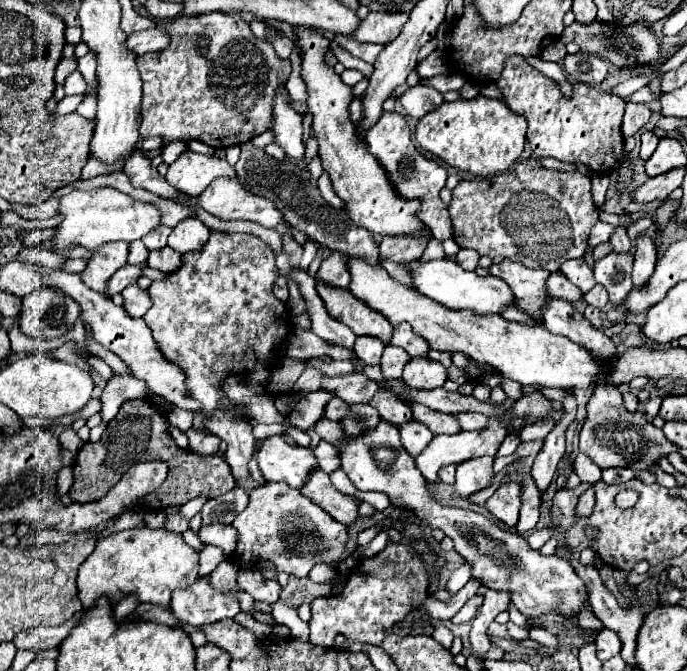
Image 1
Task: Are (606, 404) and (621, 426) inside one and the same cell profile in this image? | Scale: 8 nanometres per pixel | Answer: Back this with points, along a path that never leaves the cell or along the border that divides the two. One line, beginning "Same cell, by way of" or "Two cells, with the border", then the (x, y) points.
Same cell, by way of (614, 415)

